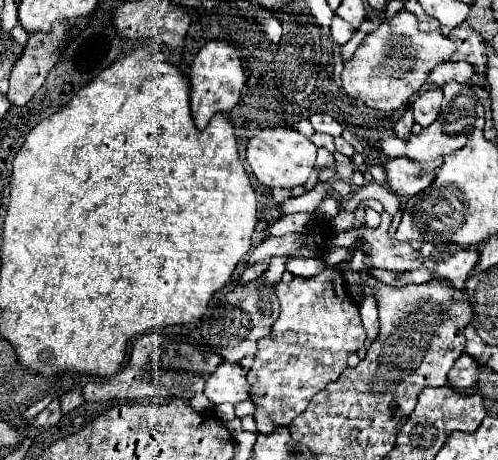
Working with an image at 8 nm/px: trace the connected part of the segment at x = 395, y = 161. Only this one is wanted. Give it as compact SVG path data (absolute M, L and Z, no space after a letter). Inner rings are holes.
M390 158L384 164L386 184L398 196L414 196L432 184L434 172L422 172L416 162L408 158Z

